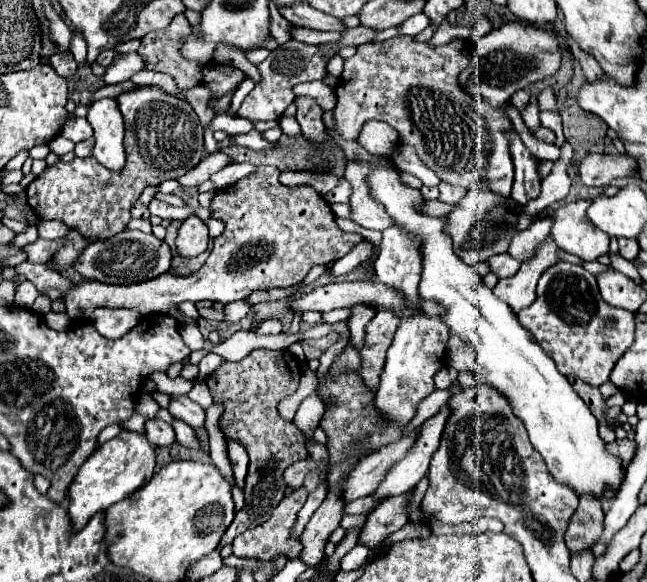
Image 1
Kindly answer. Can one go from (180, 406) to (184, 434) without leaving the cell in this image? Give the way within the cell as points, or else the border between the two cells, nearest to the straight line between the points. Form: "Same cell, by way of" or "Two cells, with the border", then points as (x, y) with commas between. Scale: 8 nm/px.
Two cells, with the border (174, 417), (186, 422), (186, 424), (189, 424), (196, 431)

